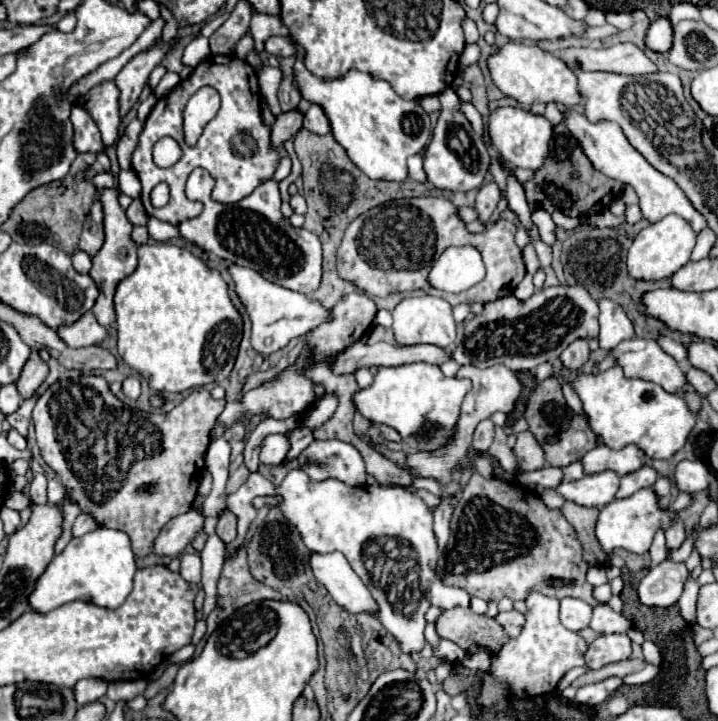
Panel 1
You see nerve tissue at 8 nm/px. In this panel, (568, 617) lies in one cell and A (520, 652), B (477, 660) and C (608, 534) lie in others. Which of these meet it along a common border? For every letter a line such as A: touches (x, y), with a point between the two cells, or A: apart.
A: touches (562, 622)
B: apart
C: apart

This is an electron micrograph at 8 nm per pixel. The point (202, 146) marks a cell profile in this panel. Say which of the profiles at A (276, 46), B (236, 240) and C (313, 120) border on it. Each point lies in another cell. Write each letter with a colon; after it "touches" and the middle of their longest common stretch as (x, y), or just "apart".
A: apart
B: touches (243, 197)
C: apart

